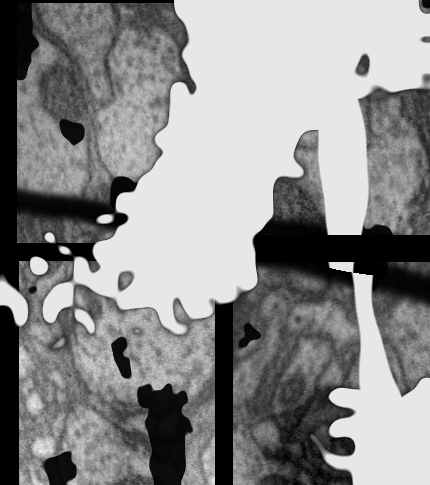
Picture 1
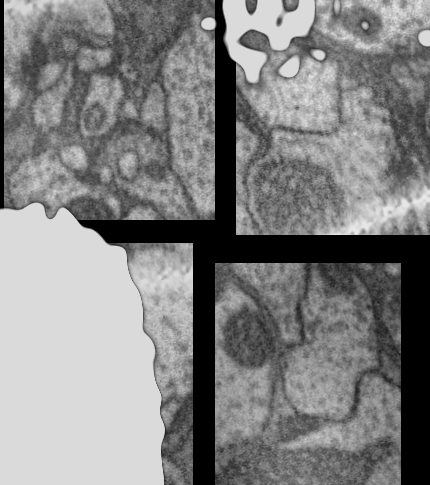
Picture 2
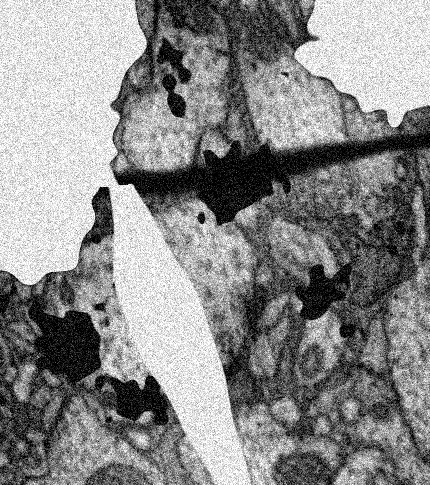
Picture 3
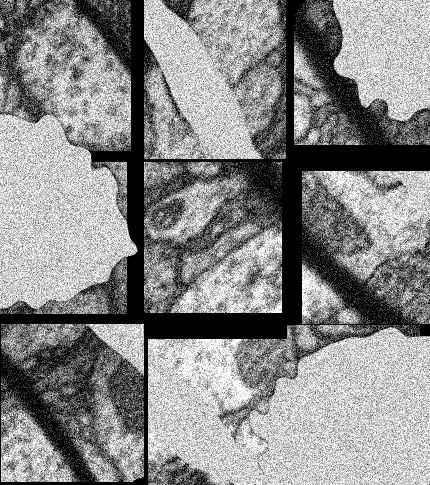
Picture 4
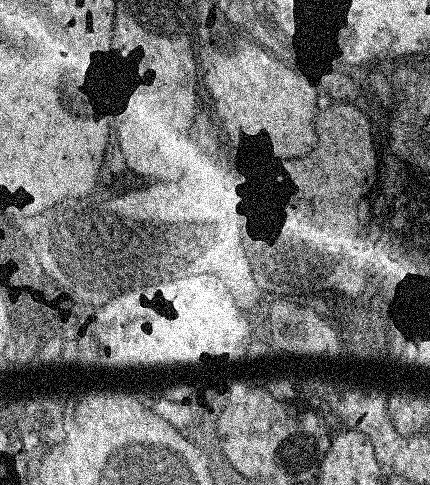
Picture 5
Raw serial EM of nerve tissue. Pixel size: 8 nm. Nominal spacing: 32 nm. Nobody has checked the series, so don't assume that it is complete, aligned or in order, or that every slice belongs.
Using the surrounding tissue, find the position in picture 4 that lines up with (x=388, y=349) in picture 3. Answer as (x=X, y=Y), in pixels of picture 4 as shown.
(x=207, y=272)

